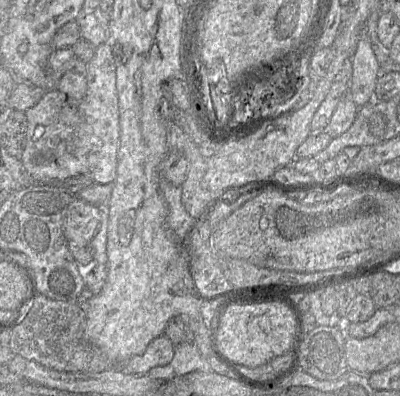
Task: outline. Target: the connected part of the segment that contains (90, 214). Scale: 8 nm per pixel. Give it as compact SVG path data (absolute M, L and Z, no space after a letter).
M76 196L68 206L63 222L63 234L68 248L80 268L88 295L99 294L108 277L107 231L107 207L92 205Z

